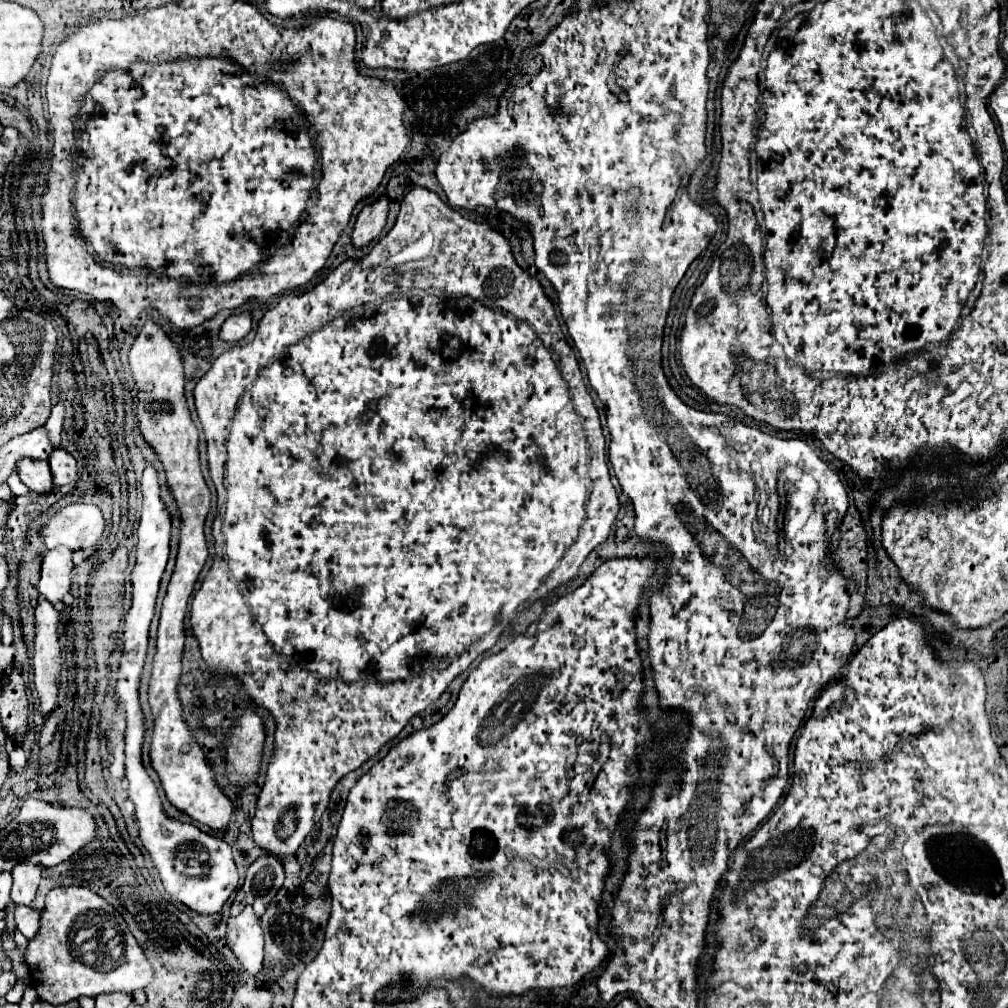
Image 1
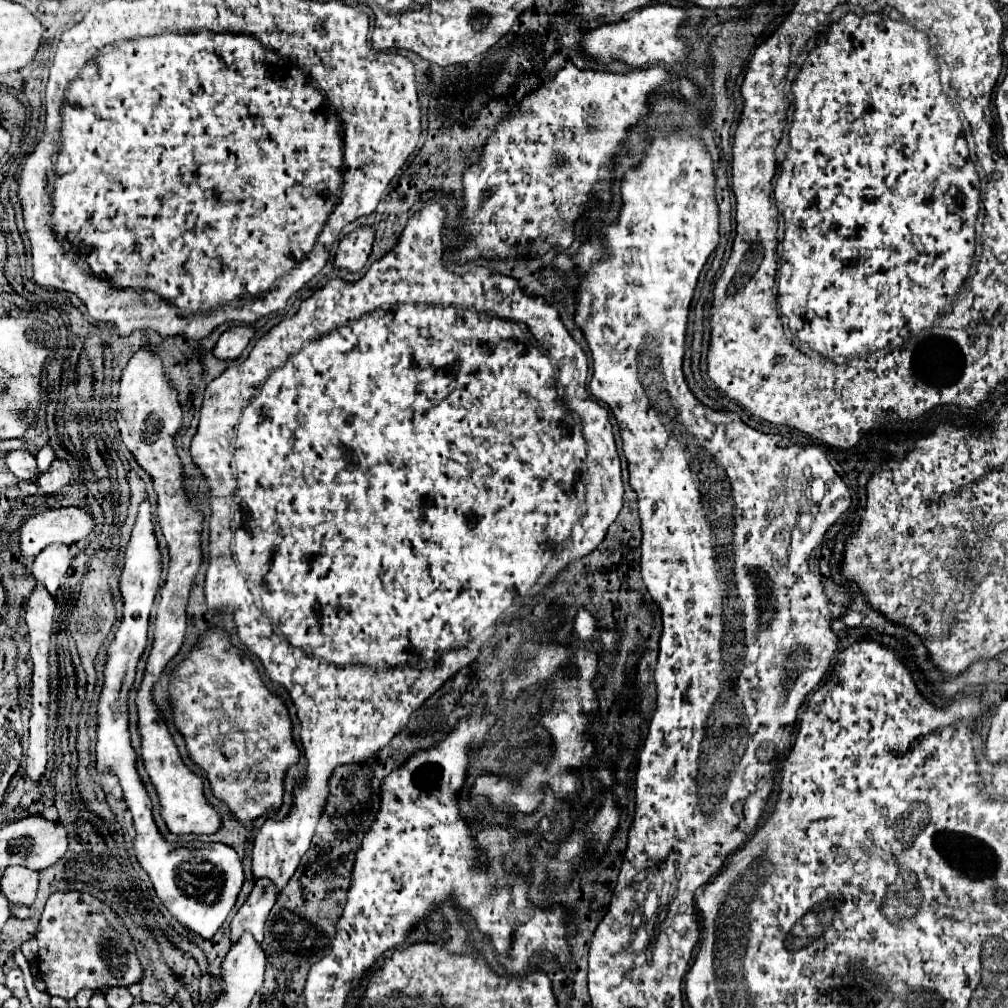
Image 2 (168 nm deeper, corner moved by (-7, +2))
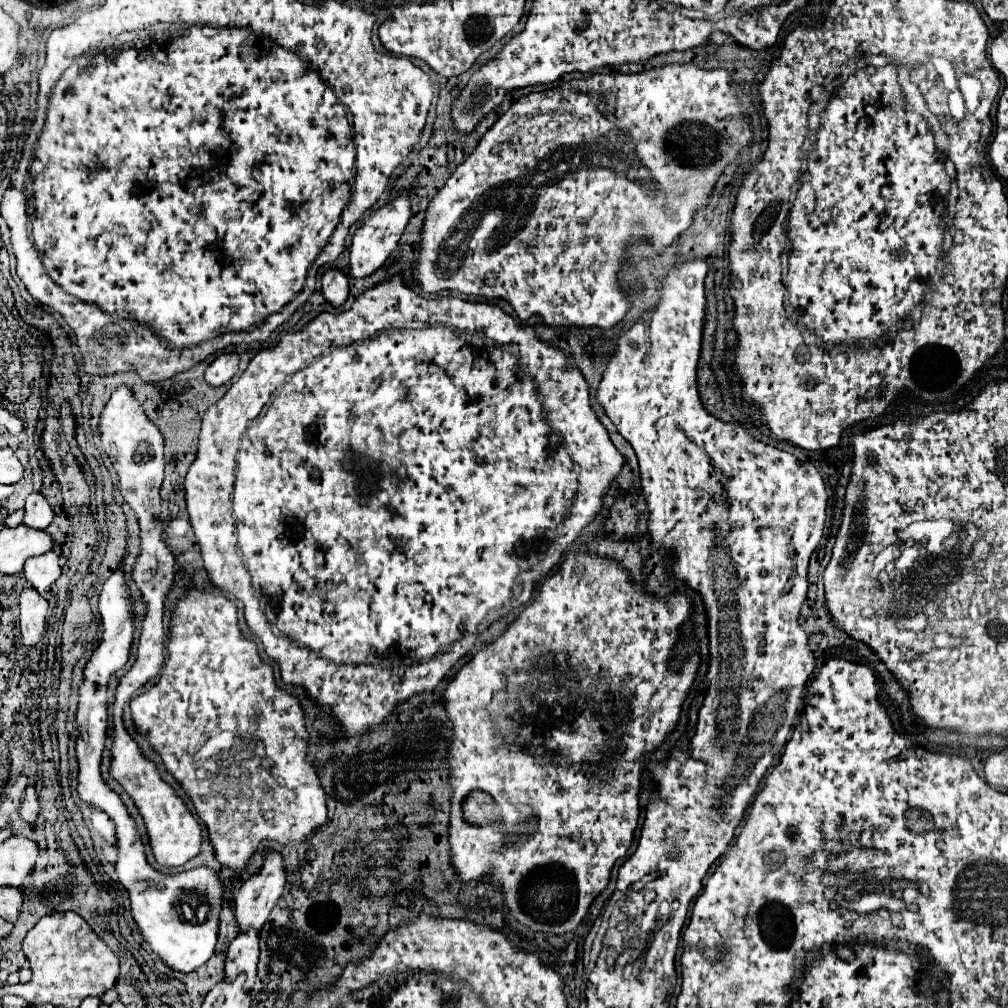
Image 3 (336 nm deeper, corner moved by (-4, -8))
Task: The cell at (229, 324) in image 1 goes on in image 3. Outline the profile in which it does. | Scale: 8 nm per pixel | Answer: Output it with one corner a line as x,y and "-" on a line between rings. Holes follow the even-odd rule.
223,352
219,354
205,370
205,380
211,386
221,386
229,382
239,370
239,354
237,352

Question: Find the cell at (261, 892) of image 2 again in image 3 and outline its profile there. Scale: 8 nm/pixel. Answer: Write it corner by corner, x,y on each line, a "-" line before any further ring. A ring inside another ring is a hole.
249,928
229,944
225,962
227,978
235,978
239,972
245,972
247,988
253,988
257,976
257,960
259,960
259,932
255,928

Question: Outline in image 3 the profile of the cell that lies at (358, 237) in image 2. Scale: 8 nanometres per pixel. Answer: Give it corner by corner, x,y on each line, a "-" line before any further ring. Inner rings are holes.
341,268
325,270
321,278
321,294
333,306
341,306
349,296
349,276

